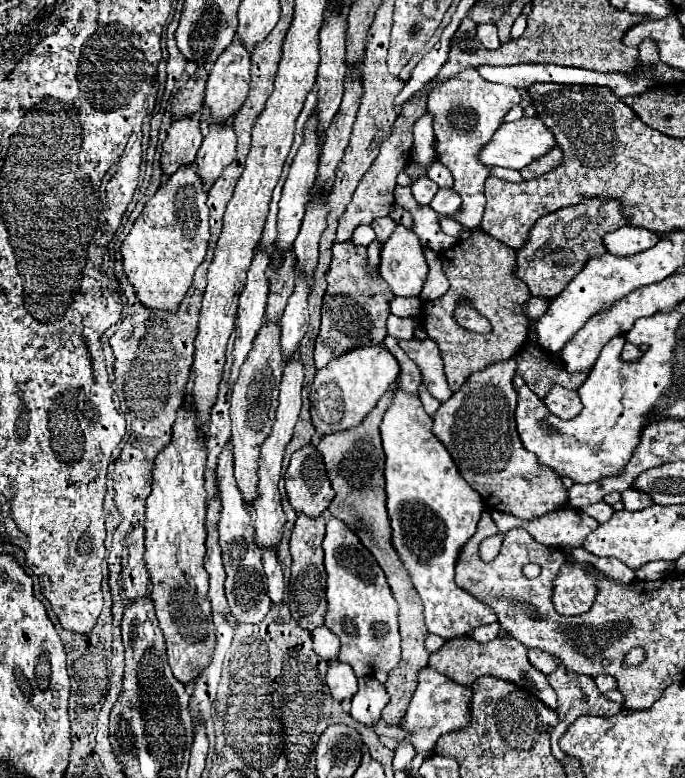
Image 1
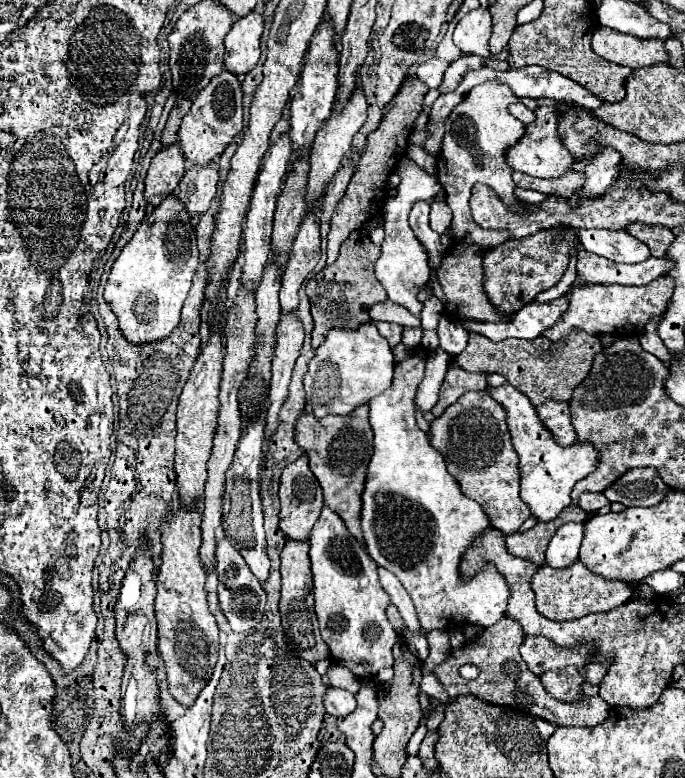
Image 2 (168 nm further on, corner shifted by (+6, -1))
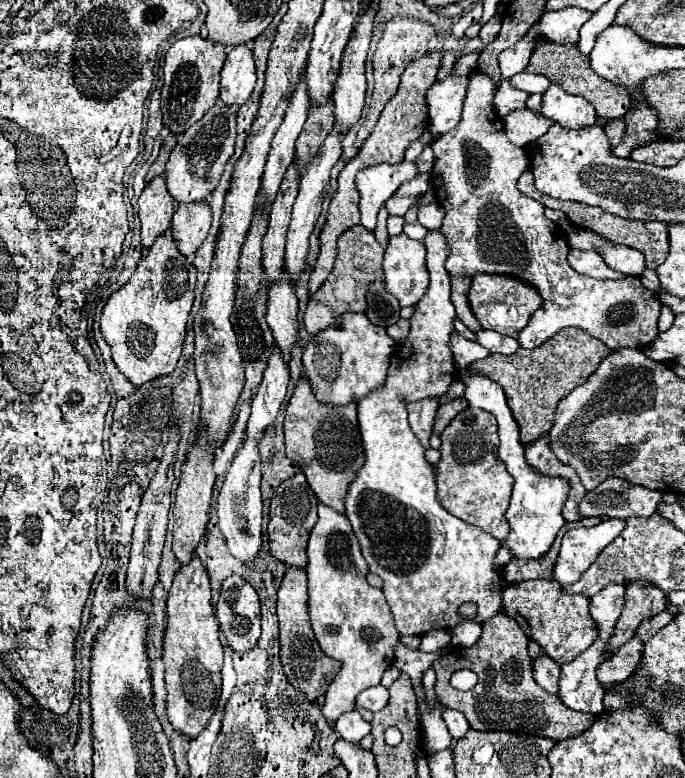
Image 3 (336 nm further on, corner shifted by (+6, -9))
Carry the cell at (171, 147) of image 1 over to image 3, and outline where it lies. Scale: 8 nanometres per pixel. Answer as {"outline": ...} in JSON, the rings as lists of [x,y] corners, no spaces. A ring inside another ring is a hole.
{"outline":[[[156,176],[146,184],[138,200],[142,246],[152,246],[156,236],[164,234],[170,228],[172,214],[174,214],[174,200],[172,196],[168,196],[164,188],[164,176]]]}

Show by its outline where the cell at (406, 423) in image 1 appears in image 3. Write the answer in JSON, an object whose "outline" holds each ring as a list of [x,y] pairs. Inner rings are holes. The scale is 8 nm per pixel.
{"outline":[[[440,230],[428,232],[424,244],[428,250],[426,266],[430,272],[430,286],[416,304],[416,312],[410,318],[408,340],[402,342],[392,356],[386,384],[358,402],[358,422],[366,450],[366,462],[360,468],[356,480],[350,484],[346,496],[346,518],[350,520],[352,530],[360,542],[362,556],[366,558],[370,572],[378,574],[384,580],[384,596],[390,604],[396,628],[402,636],[422,636],[432,630],[452,630],[466,620],[458,610],[464,602],[472,602],[478,606],[478,612],[472,620],[484,624],[504,610],[502,594],[506,588],[504,578],[494,568],[494,556],[500,548],[500,542],[486,534],[482,528],[476,528],[474,524],[452,516],[440,504],[436,496],[434,466],[428,464],[428,460],[424,458],[424,446],[416,440],[408,424],[408,402],[416,402],[422,396],[444,396],[450,382],[456,378],[452,354],[448,348],[448,340],[454,330],[452,320],[456,318],[454,306],[450,302],[450,274],[444,268],[448,246]]]}

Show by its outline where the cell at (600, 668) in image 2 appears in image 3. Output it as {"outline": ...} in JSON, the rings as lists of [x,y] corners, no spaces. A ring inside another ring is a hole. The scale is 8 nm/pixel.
{"outline":[[[628,640],[628,644],[620,646],[614,654],[612,660],[604,660],[604,664],[600,664],[600,668],[596,670],[598,680],[608,686],[608,684],[616,684],[626,680],[628,676],[632,676],[632,670],[636,668],[636,664],[642,658],[642,650],[644,650],[644,642],[642,640]]]}

